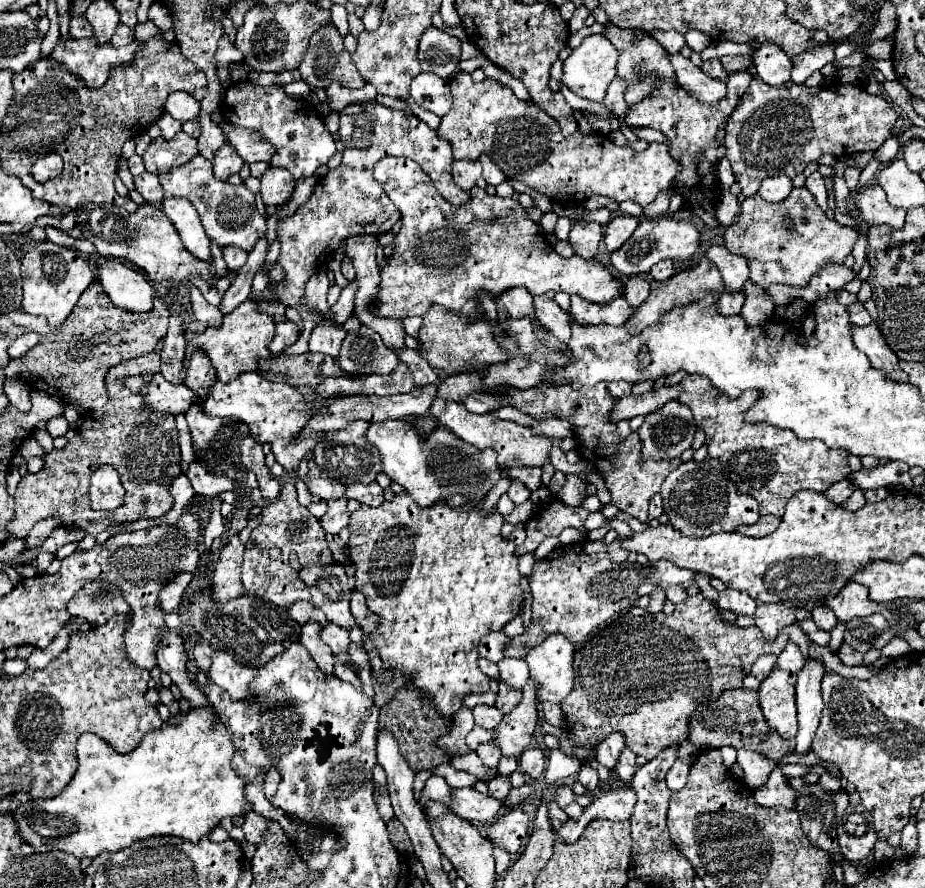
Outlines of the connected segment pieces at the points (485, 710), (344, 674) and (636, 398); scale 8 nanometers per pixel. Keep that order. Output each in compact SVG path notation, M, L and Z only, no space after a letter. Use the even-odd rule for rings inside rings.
M479 705L473 709L473 717L475 723L483 729L495 729L499 725L499 721L503 719L503 713L495 707L487 707L487 705Z
M335 659L335 677L339 677L339 679L351 683L353 687L357 687L359 691L363 691L363 689L361 689L361 681L359 681L359 677L355 675L355 671L353 671L351 667L347 667L347 665L345 665L343 661L339 661L339 659Z
M677 383L677 385L657 387L657 389L653 389L653 391L645 393L645 395L629 395L629 397L623 397L623 399L619 399L619 403L613 409L615 423L621 421L621 419L631 419L635 415L653 413L655 409L663 407L667 401L677 399L681 395L681 391L683 391L683 387L681 387L681 383Z

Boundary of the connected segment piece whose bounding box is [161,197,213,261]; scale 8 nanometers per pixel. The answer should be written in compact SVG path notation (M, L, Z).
M183 197L163 199L161 211L173 221L173 225L179 231L183 245L189 249L189 253L193 253L201 261L213 261L211 253L209 253L211 241L203 231L203 225L197 217L197 211L193 209L193 205L187 199L183 199Z

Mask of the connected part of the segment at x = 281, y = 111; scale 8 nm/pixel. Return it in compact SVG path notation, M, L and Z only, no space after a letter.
M249 81L233 83L225 91L223 111L227 111L227 121L239 127L255 129L263 137L267 137L275 147L277 153L271 161L273 167L289 169L295 181L311 177L319 165L325 165L329 157L337 151L331 133L327 131L323 119L315 109L303 109L303 101L289 97L283 87L261 87Z

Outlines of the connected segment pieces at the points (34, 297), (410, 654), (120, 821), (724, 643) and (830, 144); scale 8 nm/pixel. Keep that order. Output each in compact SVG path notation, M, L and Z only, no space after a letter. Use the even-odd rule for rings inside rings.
M43 241L35 245L21 261L21 279L23 279L23 301L21 309L31 315L47 317L51 327L63 325L67 315L73 311L81 293L95 281L95 275L85 259L77 251Z
M409 493L403 495L395 495L393 501L385 501L383 507L375 509L375 507L365 507L361 505L361 509L357 509L355 513L351 513L351 523L349 523L349 561L355 563L357 573L355 573L355 587L365 593L367 597L367 607L377 615L377 629L373 633L365 633L363 635L363 645L369 653L369 663L371 669L375 673L385 673L385 671L395 671L403 677L407 677L421 693L423 697L429 697L431 701L435 701L435 709L443 715L443 719L447 723L453 721L455 713L459 707L463 707L463 699L469 693L485 693L489 691L489 677L481 673L477 659L479 659L479 641L483 635L493 633L493 631L503 631L503 627L515 619L521 613L521 603L523 603L523 591L519 585L519 569L517 569L517 557L515 557L515 543L511 539L501 537L501 525L503 525L503 517L499 513L493 513L489 517L481 515L481 507L463 507L453 511L447 505L433 505L431 509L419 509L419 505L415 505L415 501L409 497Z
M213 705L191 707L187 713L171 715L159 729L149 731L135 751L121 755L111 749L103 739L85 733L77 741L79 767L71 783L53 799L35 799L13 811L19 835L33 847L57 847L75 857L97 857L103 851L119 851L135 841L153 835L175 835L197 843L209 835L223 817L245 815L251 803L245 799L245 779L231 767L233 741L231 733L221 723Z
M701 593L687 597L683 603L675 605L675 611L671 615L651 615L641 607L631 607L625 613L623 625L605 627L601 635L593 637L583 649L575 653L575 687L561 703L567 723L567 739L559 737L561 751L573 757L573 747L579 745L593 753L607 735L623 733L627 745L635 755L655 759L663 749L681 745L689 739L689 719L697 705L715 701L723 691L743 687L743 679L751 673L751 665L757 661L757 657L767 653L779 655L785 649L787 641L797 643L803 653L807 653L809 649L809 637L799 629L799 625L781 629L779 637L769 643L755 625L743 629L723 621L717 605L707 601Z
M755 77L727 121L727 159L733 171L737 171L743 195L751 197L765 177L783 173L793 179L803 173L807 163L817 161L821 153L841 159L859 151L875 151L877 145L883 145L891 137L895 119L895 109L883 97L869 95L861 85L853 87L833 81L827 87L819 85L811 89L789 81L787 85L771 87Z

